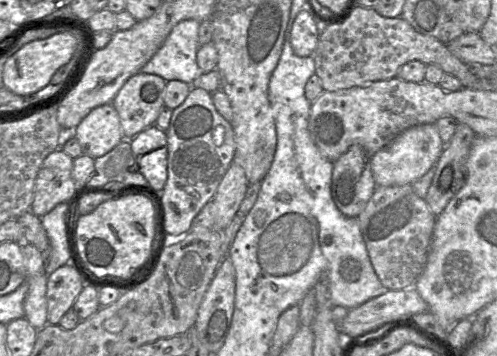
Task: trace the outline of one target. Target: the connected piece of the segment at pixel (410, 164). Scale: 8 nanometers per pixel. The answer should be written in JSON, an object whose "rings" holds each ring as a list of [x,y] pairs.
{"rings":[[[420,124],[407,128],[387,146],[370,157],[370,168],[376,185],[401,186],[412,184],[436,164],[444,146],[436,124]]]}

